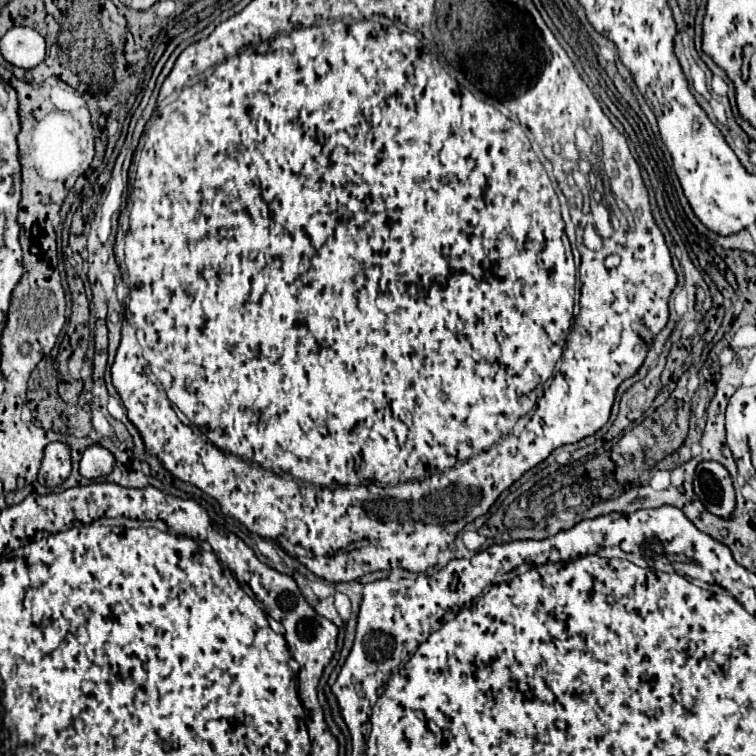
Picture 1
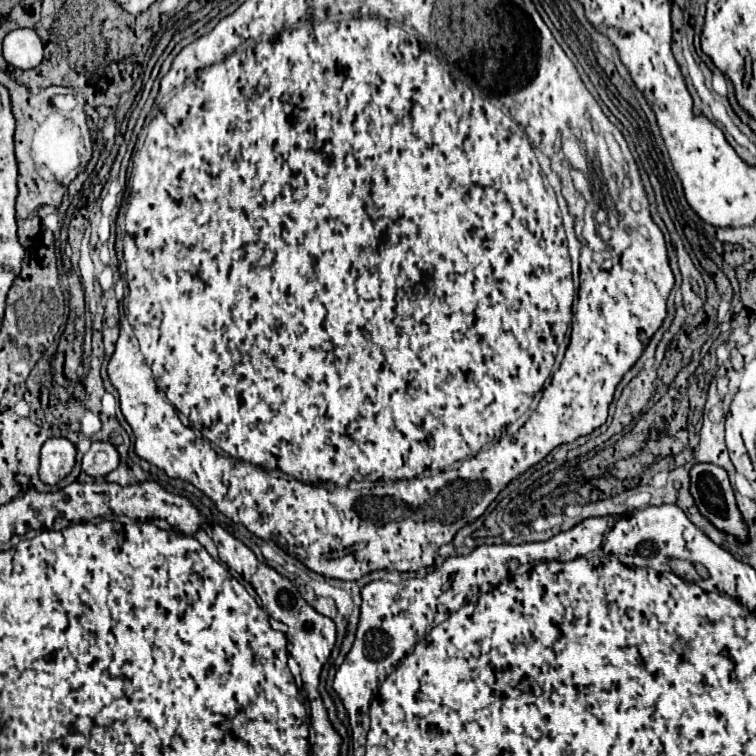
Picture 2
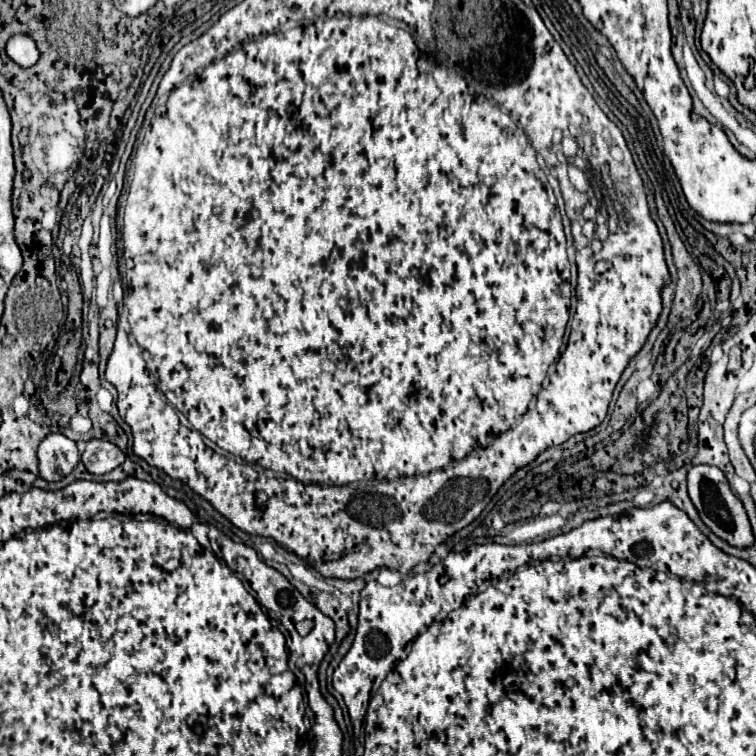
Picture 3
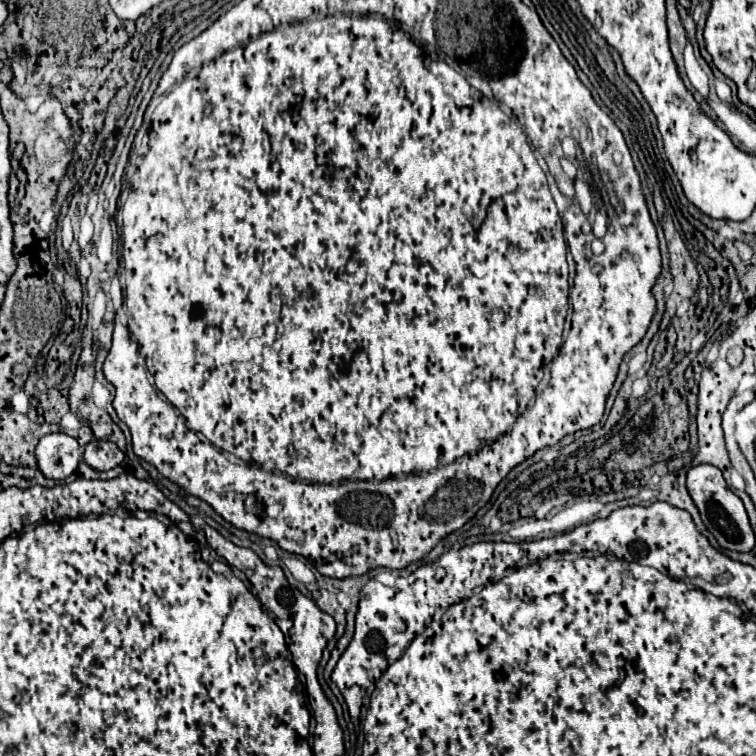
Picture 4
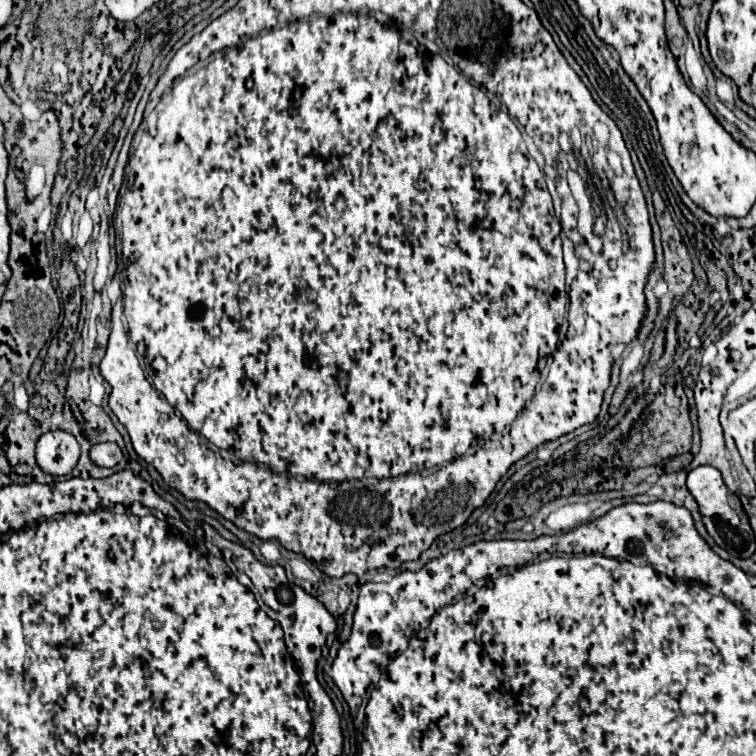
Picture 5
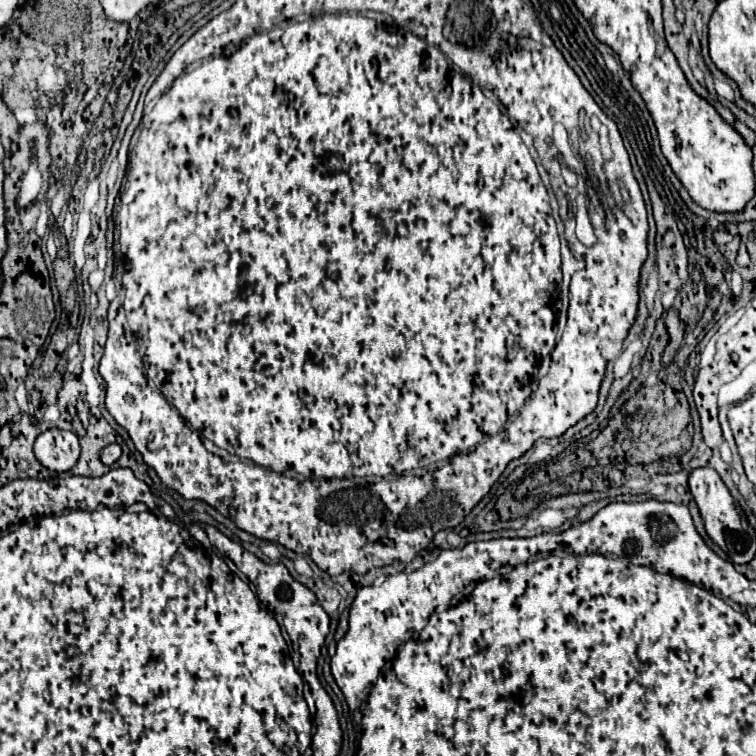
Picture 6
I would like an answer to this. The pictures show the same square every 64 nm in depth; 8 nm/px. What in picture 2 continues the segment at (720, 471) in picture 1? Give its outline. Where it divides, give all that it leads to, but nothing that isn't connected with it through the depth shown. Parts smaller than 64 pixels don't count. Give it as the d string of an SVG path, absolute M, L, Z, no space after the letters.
M694 464L690 470L690 492L700 512L722 532L746 540L746 524L738 512L728 474L716 464Z

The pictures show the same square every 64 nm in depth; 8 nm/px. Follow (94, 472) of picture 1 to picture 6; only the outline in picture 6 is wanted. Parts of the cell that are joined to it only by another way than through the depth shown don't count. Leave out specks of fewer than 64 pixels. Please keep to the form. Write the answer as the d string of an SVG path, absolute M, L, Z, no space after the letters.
M108 444L100 450L100 462L106 464L106 466L112 466L118 462L118 458L122 456L122 450L118 444Z

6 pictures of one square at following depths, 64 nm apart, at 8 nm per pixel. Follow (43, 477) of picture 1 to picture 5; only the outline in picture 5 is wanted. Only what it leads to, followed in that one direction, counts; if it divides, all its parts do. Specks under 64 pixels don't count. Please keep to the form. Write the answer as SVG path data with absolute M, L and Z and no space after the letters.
M52 430L40 436L36 444L38 466L52 476L68 476L80 458L76 438L64 430Z

